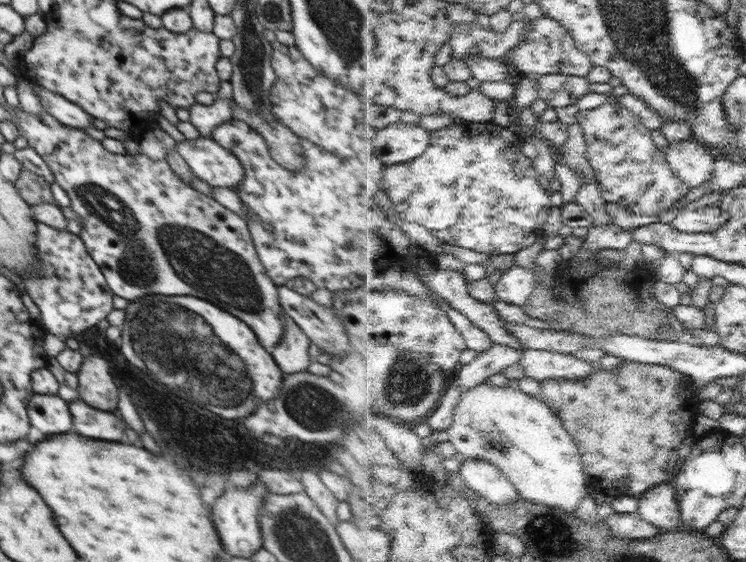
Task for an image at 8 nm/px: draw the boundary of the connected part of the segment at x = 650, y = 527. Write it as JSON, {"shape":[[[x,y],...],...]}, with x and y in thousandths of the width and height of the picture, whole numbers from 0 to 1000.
{"shape":[[[824,909],[822,916],[812,922],[819,941],[834,957],[866,959],[887,952],[887,940],[866,925],[858,909],[850,913],[835,913]]]}

